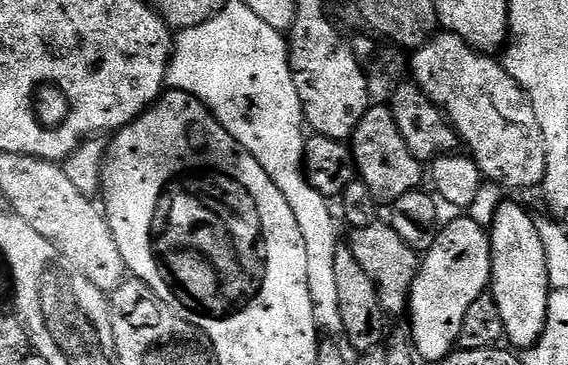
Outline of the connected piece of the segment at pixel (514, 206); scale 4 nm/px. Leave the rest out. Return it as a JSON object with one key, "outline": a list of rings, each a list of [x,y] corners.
{"outline":[[[501,203],[493,215],[493,224],[488,224],[489,244],[491,245],[491,294],[495,305],[499,305],[499,317],[503,317],[504,338],[514,343],[517,349],[533,346],[544,330],[547,319],[548,297],[551,290],[547,277],[547,253],[543,241],[539,241],[536,218],[528,215],[517,203]]]}

